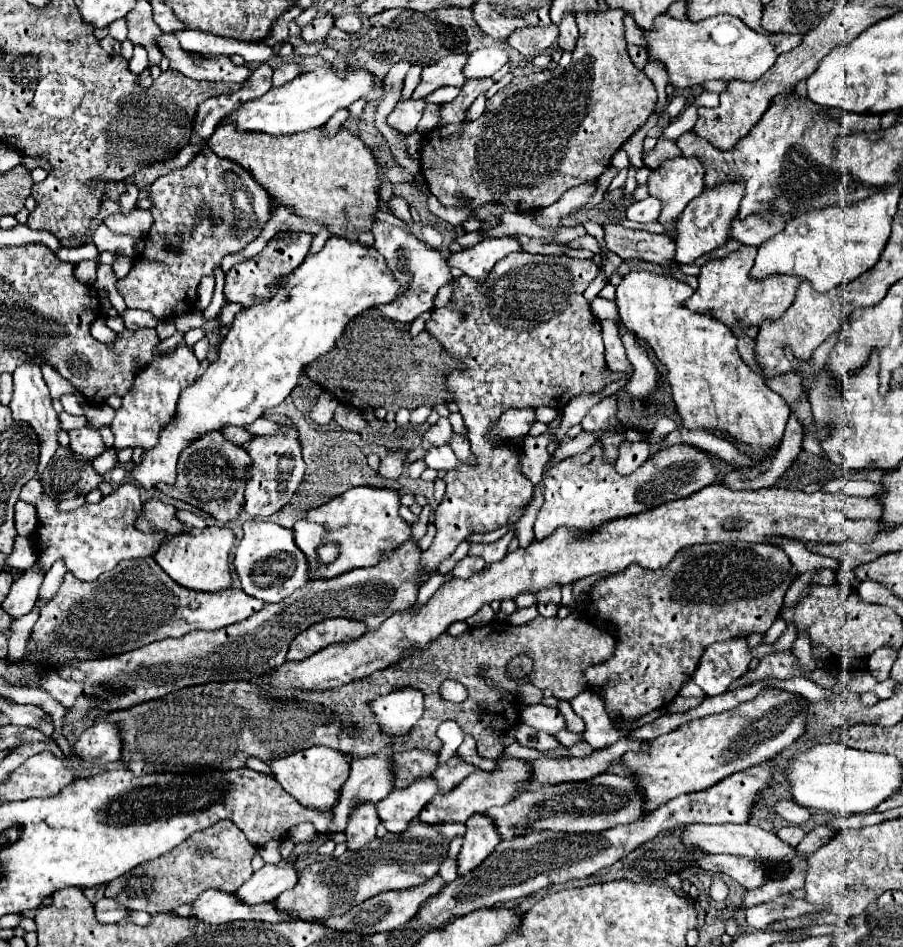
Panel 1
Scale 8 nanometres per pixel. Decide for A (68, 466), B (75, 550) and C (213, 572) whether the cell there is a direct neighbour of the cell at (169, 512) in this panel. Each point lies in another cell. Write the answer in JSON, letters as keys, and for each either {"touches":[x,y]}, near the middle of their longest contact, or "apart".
{"A":"apart","B":{"touches":[150,530]},"C":{"touches":[177,534]}}

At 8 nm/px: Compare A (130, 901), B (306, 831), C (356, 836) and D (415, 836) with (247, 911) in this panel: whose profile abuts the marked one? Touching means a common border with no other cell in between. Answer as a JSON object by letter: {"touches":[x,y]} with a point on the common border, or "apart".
{"A":{"touches":[210,889]},"B":"apart","C":"apart","D":{"touches":[280,911]}}

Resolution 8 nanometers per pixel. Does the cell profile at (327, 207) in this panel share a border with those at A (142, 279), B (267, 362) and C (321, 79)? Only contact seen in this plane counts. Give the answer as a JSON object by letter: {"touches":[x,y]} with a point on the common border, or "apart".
{"A":{"touches":[244,170]},"B":{"touches":[343,237]},"C":{"touches":[268,133]}}

